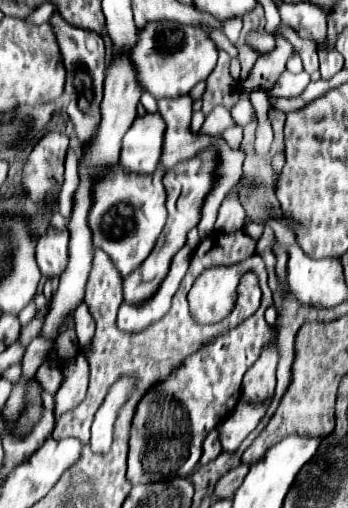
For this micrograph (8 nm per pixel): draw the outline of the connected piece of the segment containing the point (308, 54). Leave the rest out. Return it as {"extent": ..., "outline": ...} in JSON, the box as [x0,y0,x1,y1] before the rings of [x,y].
{"extent":[279,26,319,74],"outline":[[[279,26],[279,34],[281,34],[281,36],[285,34],[285,36],[295,44],[295,48],[299,48],[299,56],[301,56],[301,60],[303,60],[303,68],[305,68],[309,74],[313,74],[313,72],[319,68],[315,42],[313,40],[299,38],[299,36],[297,36],[291,28],[287,28],[287,26]]]}

